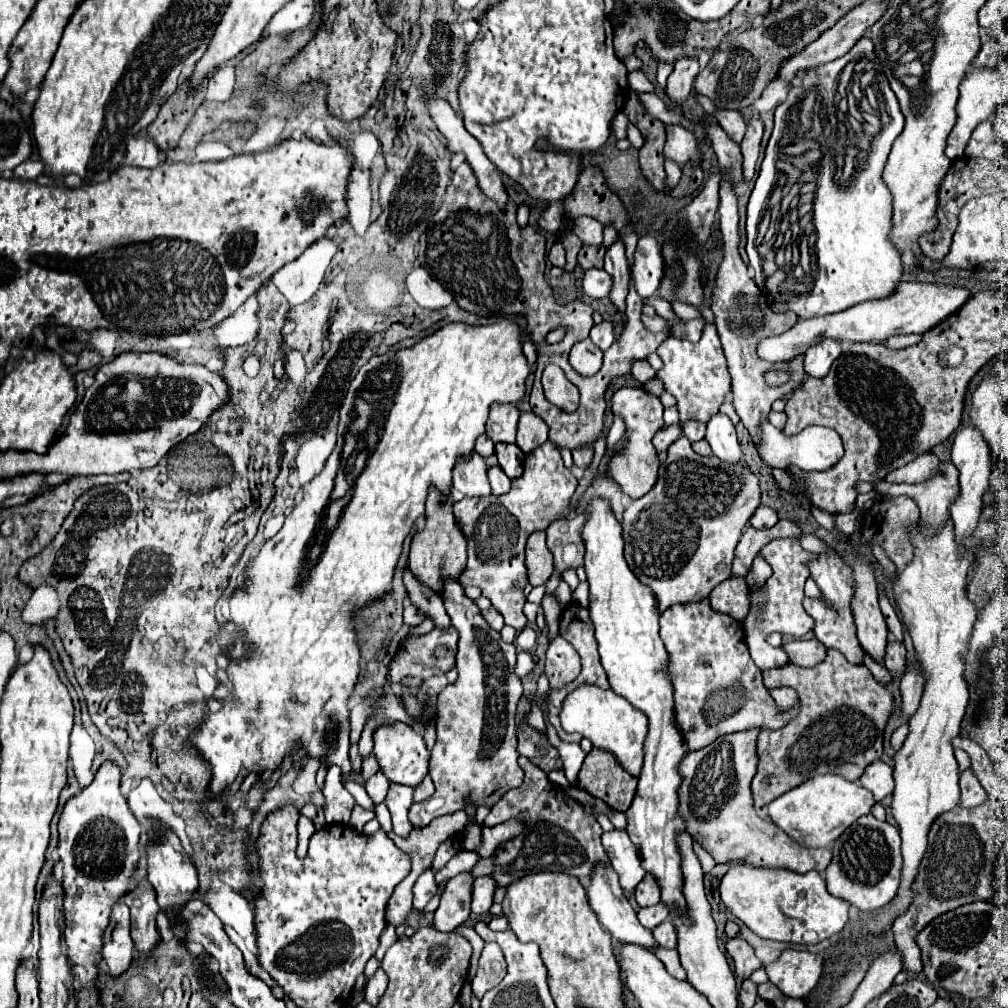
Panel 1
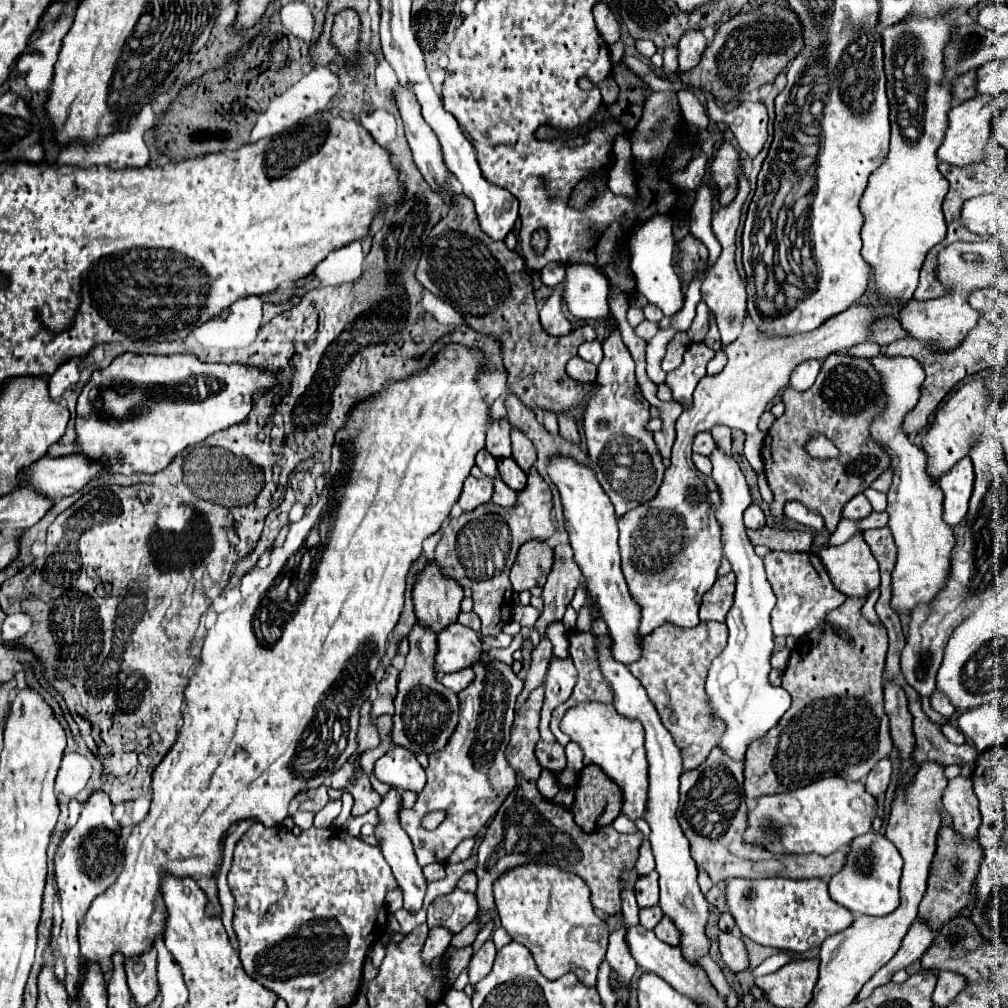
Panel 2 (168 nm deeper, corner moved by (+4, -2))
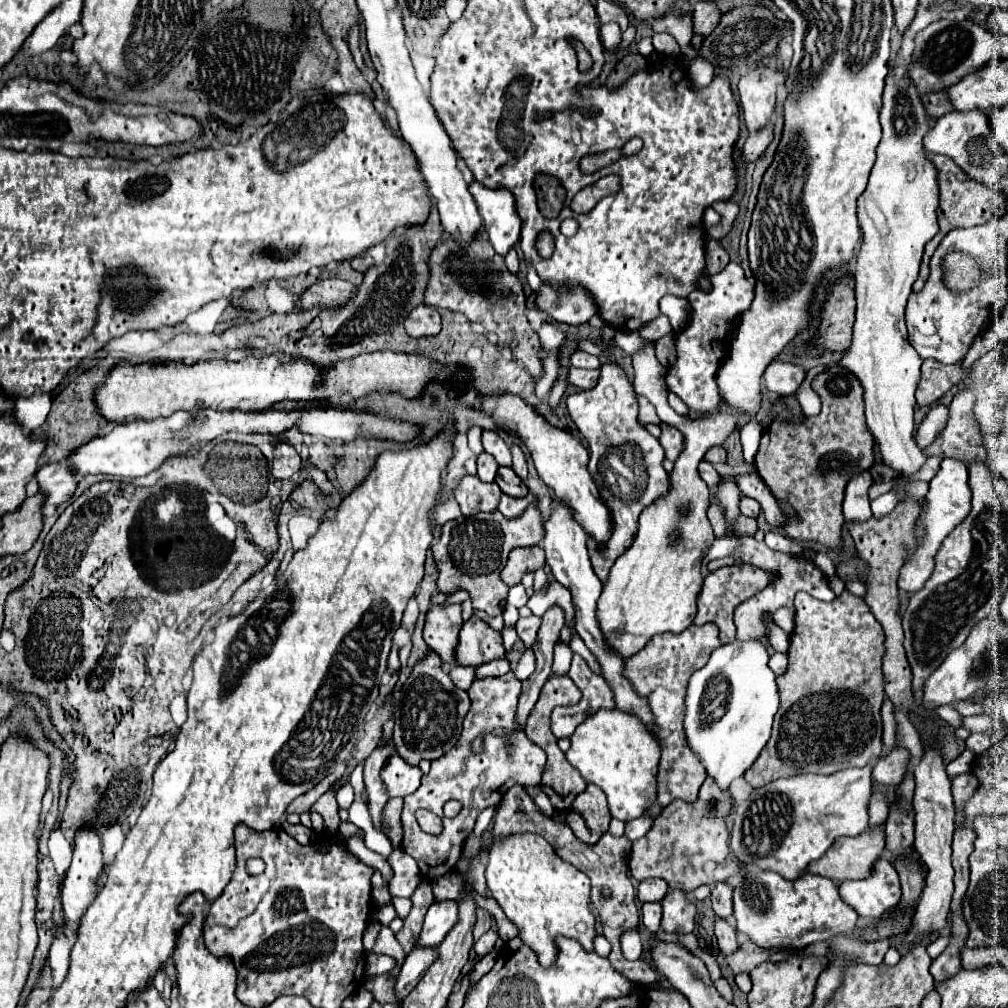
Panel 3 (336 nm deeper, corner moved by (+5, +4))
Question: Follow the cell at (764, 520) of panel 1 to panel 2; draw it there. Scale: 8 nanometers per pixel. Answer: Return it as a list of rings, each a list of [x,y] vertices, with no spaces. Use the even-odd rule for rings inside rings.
[[[749,505],[745,509],[745,527],[749,529],[759,529],[765,525],[765,515],[763,511],[759,509],[759,505]]]

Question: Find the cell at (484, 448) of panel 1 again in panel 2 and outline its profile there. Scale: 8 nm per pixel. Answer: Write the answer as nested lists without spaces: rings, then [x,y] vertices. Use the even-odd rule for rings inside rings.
[[[481,449],[477,453],[477,467],[483,471],[483,475],[487,475],[491,479],[495,479],[499,475],[497,473],[497,459],[491,453],[487,453],[485,449]]]

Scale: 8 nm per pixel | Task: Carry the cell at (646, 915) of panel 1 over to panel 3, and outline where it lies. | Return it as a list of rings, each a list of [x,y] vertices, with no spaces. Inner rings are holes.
[[[644,903],[642,905],[642,923],[650,931],[660,929],[660,919],[662,919],[662,905],[660,903]]]

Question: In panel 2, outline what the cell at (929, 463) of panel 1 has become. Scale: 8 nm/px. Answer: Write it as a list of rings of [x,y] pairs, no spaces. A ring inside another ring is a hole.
[[[888,469],[871,484],[871,488],[880,491],[882,493],[887,493],[889,490],[889,487],[891,486],[893,479],[893,471],[891,469]]]

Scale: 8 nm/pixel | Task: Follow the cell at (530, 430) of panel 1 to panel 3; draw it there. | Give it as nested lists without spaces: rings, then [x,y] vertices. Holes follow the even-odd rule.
[[[512,445],[512,459],[514,459],[514,461],[512,461],[512,467],[514,467],[516,475],[518,475],[522,481],[526,481],[528,469],[526,469],[526,457],[524,457],[520,445]]]

